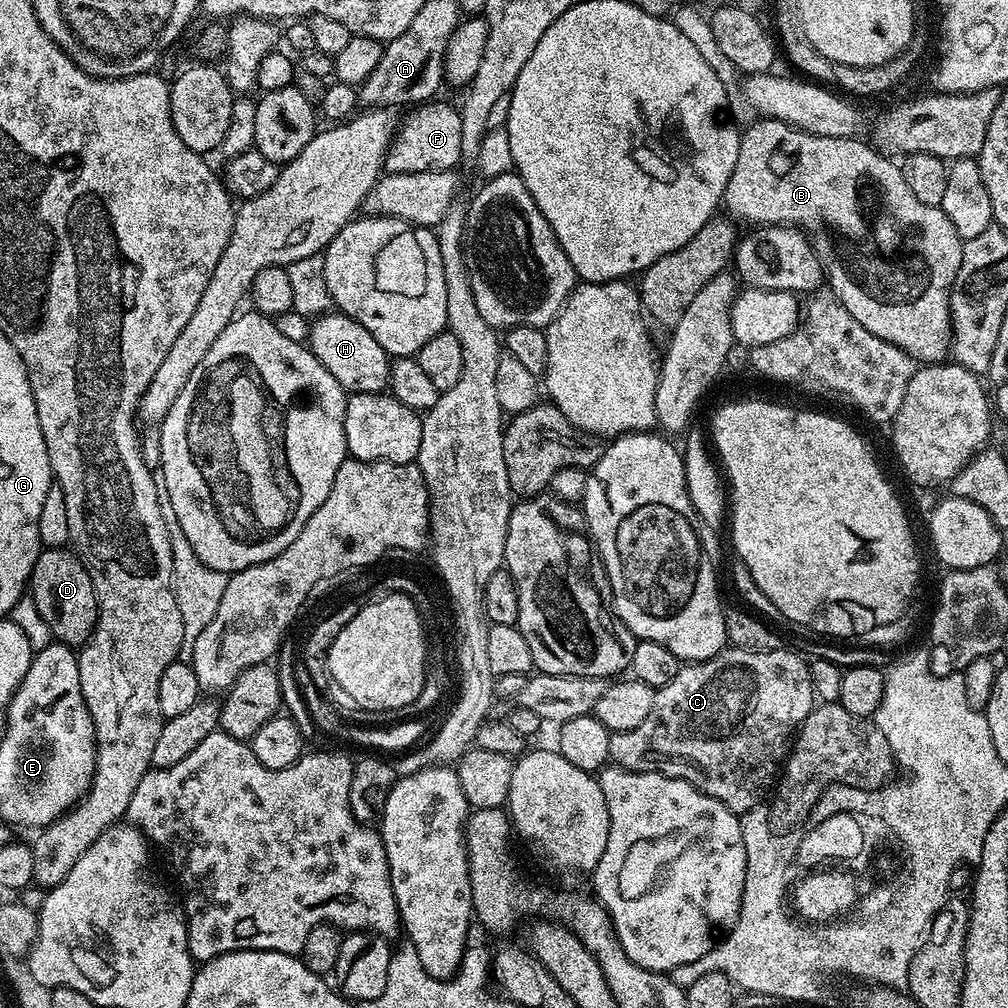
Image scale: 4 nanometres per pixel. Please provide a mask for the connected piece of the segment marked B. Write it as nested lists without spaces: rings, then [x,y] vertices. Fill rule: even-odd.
[[[760,118],[757,124],[746,127],[740,134],[738,146],[738,162],[734,162],[734,174],[730,174],[730,182],[724,191],[723,207],[728,207],[727,215],[733,221],[745,220],[751,226],[791,226],[799,228],[812,242],[812,251],[820,259],[824,269],[827,287],[832,287],[831,295],[840,301],[842,307],[855,318],[870,334],[898,346],[913,361],[934,364],[943,361],[949,355],[952,343],[952,315],[948,309],[948,294],[958,274],[958,266],[962,262],[964,249],[960,236],[950,226],[950,218],[939,206],[918,202],[914,194],[910,194],[910,186],[906,186],[904,169],[895,159],[889,158],[883,151],[877,150],[871,143],[863,144],[860,138],[851,136],[819,136],[803,132],[792,124],[771,118]]]

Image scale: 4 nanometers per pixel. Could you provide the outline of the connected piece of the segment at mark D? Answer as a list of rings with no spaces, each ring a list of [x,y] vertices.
[[[67,547],[44,548],[32,567],[30,596],[40,620],[53,632],[59,643],[83,646],[88,643],[96,628],[96,591],[86,566]]]

